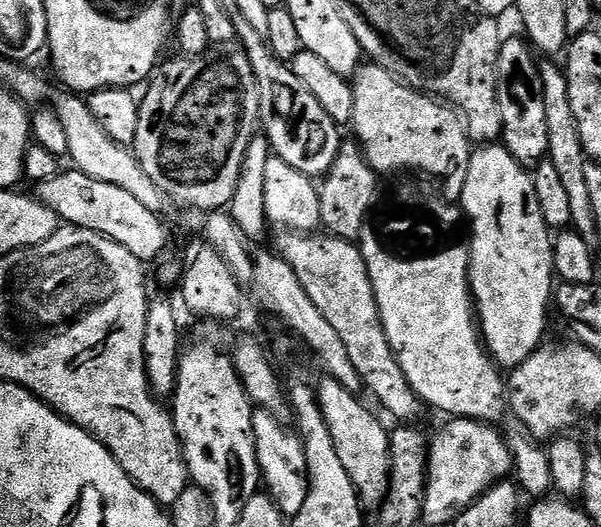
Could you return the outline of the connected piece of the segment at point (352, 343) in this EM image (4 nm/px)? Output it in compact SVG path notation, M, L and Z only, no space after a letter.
M290 230L276 231L274 251L283 257L285 263L293 266L297 282L305 286L305 294L313 298L313 306L337 330L341 342L345 342L345 351L349 353L349 362L357 370L362 387L368 388L383 403L383 408L399 422L415 422L425 411L425 405L409 386L405 370L397 362L385 338L385 326L373 294L373 282L365 266L360 245L350 240L342 240L330 234L304 234Z

